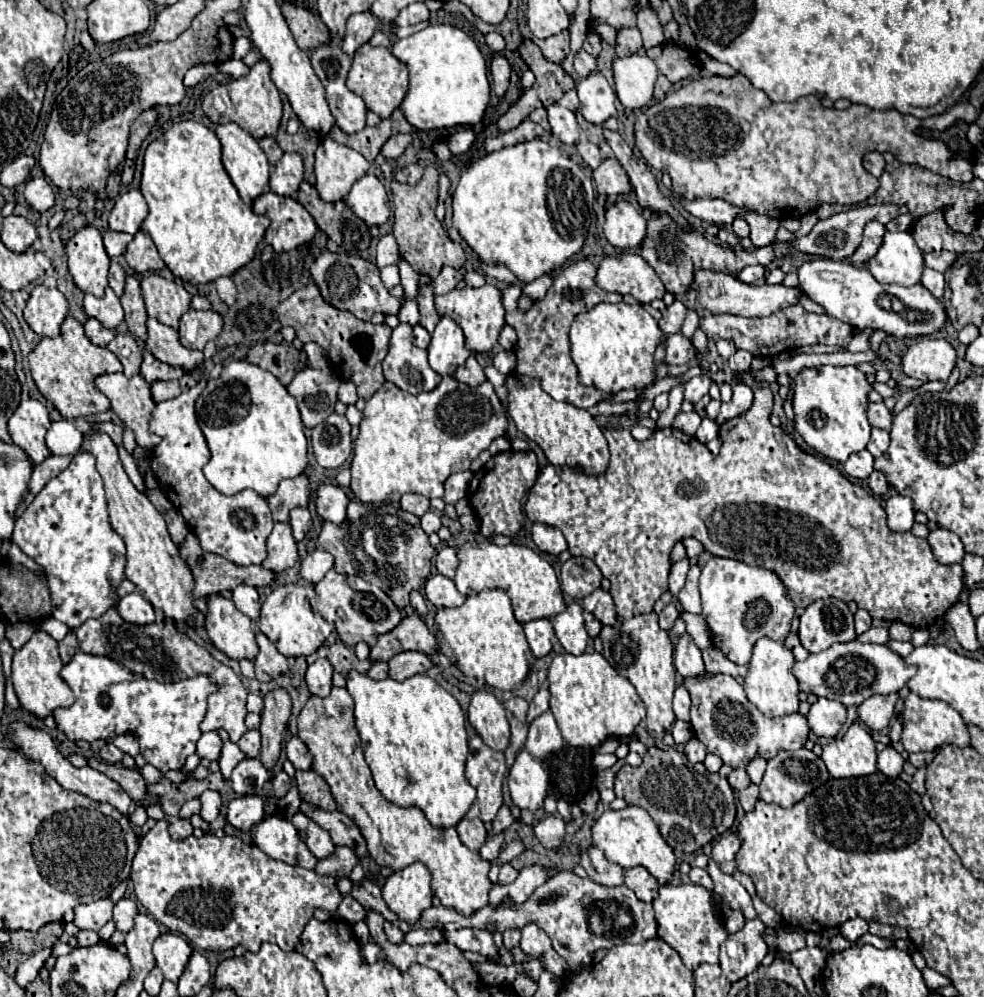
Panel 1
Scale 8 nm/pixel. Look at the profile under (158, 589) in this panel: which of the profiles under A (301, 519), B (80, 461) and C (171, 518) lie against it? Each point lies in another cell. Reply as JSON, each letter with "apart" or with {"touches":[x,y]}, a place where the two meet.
{"A":"apart","B":{"touches":[107,508]},"C":{"touches":[169,531]}}

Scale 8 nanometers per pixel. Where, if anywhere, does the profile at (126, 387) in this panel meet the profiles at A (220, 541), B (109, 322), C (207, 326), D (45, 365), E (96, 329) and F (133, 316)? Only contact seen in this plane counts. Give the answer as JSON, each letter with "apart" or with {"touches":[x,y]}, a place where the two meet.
{"A":{"touches":[153,432]},"B":"apart","C":"apart","D":{"touches":[100,390]},"E":"apart","F":"apart"}

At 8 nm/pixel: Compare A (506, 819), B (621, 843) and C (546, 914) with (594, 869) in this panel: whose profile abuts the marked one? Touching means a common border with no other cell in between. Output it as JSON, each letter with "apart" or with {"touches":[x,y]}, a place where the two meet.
{"A":"apart","B":{"touches":[607,858]},"C":{"touches":[603,884]}}

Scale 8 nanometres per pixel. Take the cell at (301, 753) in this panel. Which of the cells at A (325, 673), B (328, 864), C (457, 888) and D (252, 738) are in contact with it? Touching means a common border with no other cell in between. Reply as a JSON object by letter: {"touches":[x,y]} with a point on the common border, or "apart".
{"A":"apart","B":"apart","C":{"touches":[308,749]},"D":"apart"}

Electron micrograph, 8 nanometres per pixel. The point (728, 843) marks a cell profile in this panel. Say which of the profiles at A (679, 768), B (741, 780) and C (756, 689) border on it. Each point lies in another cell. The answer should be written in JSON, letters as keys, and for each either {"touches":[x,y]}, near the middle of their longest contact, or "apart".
{"A":{"touches":[720,835]},"B":"apart","C":"apart"}

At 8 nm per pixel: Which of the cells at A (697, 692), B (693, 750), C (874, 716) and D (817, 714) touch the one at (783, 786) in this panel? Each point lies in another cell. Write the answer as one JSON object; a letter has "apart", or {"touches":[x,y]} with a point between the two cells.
{"A":{"touches":[785,750]},"B":"apart","C":"apart","D":"apart"}

